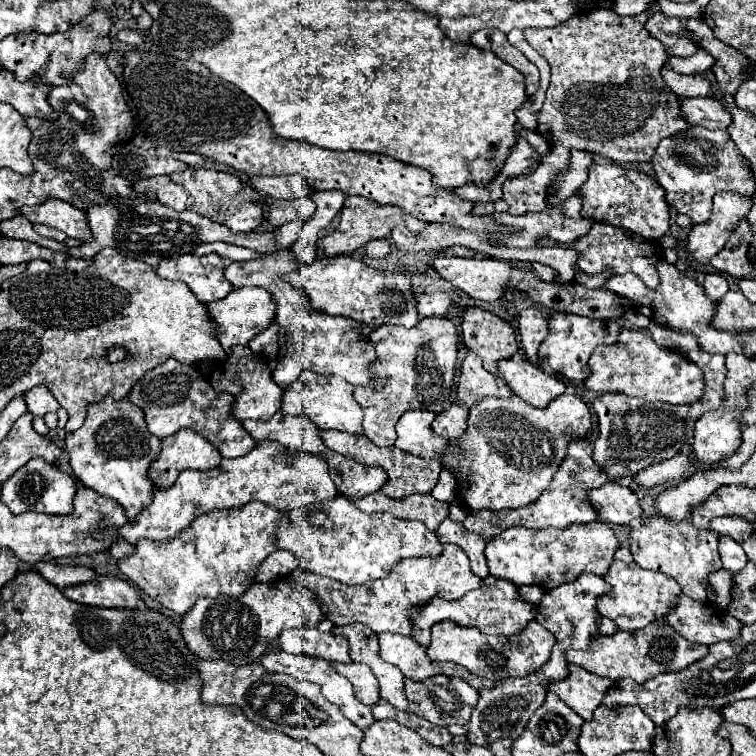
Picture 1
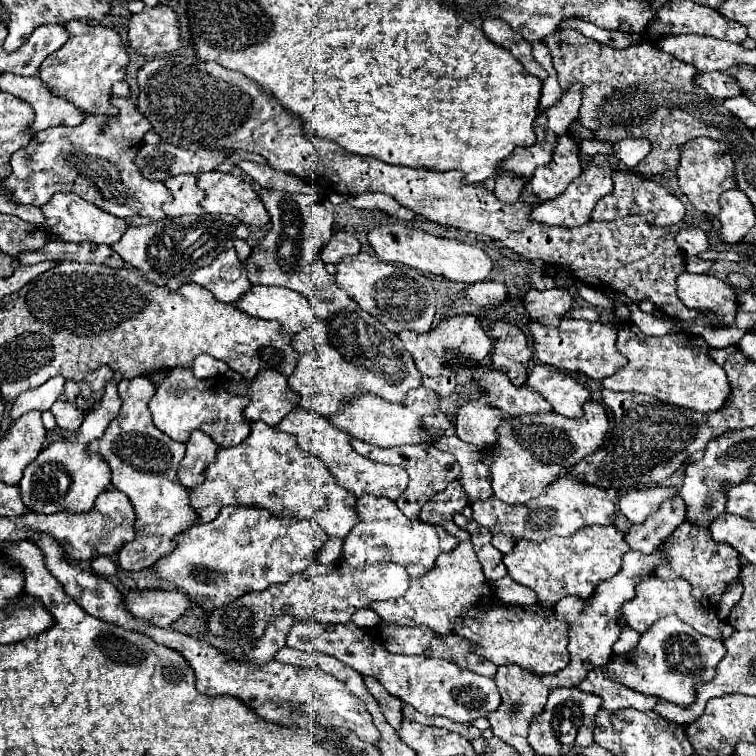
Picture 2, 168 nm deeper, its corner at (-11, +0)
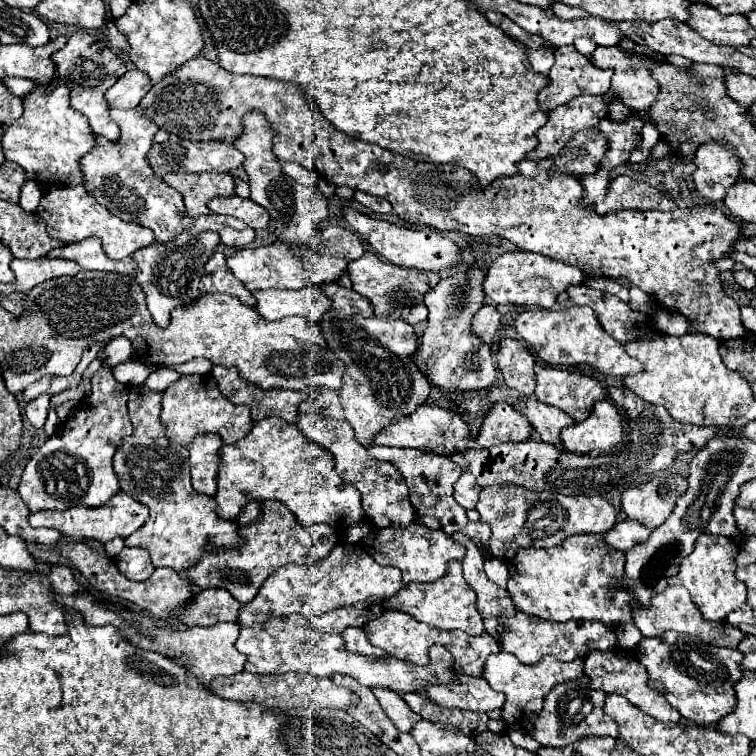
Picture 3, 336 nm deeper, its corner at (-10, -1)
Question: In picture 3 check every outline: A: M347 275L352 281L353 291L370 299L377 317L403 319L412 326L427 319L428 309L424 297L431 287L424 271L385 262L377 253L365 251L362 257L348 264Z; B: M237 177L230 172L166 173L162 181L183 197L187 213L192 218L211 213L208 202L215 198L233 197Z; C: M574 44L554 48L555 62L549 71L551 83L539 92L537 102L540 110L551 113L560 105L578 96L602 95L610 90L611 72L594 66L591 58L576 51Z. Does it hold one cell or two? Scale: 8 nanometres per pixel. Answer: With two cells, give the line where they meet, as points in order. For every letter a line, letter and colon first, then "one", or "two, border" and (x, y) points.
A: one
B: one
C: one

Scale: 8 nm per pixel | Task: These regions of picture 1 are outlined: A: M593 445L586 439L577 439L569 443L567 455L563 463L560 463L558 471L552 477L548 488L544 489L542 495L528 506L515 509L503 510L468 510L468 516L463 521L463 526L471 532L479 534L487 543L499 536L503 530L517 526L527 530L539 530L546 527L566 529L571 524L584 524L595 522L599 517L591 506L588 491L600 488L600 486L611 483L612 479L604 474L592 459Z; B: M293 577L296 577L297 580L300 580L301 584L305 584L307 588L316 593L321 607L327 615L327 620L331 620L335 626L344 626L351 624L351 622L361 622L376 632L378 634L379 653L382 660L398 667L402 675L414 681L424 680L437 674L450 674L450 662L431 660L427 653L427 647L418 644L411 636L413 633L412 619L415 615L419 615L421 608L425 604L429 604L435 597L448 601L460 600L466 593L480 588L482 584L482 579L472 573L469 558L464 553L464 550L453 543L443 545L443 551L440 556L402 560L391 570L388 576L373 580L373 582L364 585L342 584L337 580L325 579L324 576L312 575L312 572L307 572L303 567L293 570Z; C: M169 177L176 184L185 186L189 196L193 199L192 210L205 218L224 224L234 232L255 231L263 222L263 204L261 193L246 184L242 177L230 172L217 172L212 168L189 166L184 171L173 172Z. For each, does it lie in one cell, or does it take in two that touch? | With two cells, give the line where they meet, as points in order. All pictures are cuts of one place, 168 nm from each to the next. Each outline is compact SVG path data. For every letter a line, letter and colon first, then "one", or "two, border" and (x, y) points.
A: one
B: two, border (378, 634), (383, 631), (390, 631), (410, 635)
C: one

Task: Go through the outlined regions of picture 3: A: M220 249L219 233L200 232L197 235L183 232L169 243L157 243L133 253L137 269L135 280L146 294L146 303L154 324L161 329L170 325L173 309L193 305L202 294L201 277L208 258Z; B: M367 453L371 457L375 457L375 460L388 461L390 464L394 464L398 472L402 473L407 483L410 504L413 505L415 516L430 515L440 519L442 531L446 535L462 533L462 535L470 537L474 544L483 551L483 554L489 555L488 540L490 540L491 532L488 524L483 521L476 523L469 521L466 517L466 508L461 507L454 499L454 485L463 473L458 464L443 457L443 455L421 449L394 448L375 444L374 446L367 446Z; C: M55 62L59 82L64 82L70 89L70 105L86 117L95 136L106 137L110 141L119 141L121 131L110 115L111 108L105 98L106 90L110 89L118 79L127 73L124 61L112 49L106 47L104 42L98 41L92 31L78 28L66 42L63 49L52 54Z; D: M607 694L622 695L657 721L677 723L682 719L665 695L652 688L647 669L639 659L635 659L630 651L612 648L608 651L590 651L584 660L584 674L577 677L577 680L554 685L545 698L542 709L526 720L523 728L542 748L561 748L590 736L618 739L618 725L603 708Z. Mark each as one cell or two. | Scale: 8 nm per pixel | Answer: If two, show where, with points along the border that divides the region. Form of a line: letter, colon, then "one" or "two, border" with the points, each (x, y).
A: one
B: one
C: one
D: two, border (584, 674), (590, 679), (589, 686), (591, 688), (607, 693)

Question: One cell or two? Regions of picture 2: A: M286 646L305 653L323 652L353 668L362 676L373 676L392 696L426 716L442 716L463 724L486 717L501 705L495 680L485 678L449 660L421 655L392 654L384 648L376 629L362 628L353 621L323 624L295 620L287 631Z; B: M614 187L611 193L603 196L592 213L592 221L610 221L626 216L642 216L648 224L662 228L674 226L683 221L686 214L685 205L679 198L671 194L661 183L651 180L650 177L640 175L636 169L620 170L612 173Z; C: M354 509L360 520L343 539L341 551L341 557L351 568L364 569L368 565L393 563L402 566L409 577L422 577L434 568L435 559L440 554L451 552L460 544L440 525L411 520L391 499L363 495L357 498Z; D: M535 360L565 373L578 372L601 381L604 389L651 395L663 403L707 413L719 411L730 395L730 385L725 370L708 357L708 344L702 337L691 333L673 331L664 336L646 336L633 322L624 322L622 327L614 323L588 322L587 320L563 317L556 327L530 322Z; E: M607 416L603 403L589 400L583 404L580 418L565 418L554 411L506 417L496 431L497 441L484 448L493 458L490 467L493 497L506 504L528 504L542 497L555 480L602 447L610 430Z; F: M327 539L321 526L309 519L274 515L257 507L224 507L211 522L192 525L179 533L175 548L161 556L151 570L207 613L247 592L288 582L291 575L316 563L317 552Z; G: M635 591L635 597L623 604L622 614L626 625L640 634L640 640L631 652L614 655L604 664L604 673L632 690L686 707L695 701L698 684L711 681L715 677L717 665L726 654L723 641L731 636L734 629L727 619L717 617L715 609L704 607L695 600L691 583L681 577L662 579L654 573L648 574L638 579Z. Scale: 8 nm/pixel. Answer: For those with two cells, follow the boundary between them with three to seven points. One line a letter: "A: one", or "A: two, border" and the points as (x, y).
A: one
B: one
C: one
D: two, border (619, 328), (615, 346), (627, 360), (612, 375), (600, 380)
E: one
F: one
G: two, border (640, 634), (663, 615), (673, 614), (701, 633), (722, 641)

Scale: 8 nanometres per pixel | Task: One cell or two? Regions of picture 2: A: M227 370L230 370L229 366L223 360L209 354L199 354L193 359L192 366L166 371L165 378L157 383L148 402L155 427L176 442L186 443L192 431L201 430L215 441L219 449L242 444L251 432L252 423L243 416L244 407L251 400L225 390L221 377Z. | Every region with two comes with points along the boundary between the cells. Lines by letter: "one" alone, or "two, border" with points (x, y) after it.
A: two, border (190, 367), (197, 377), (215, 376), (220, 378)

